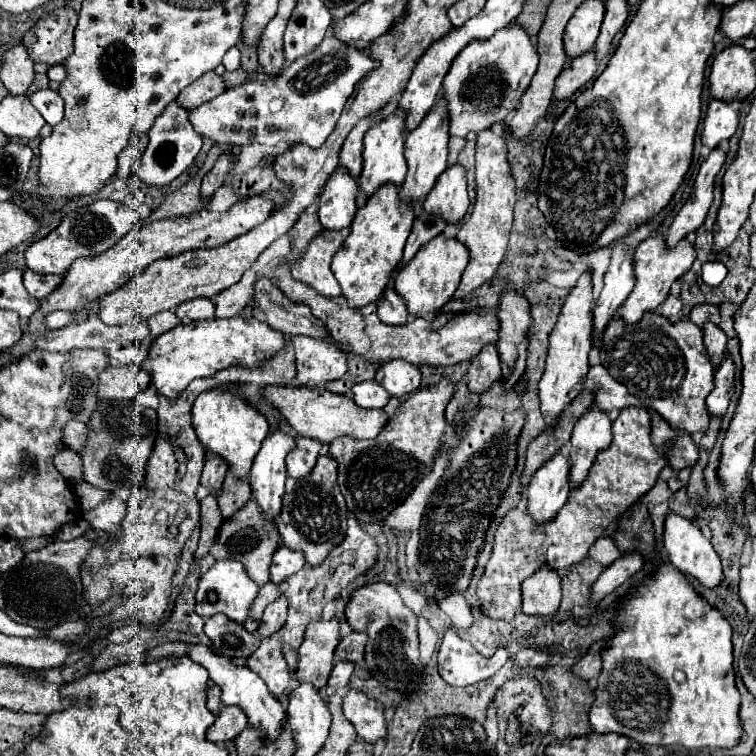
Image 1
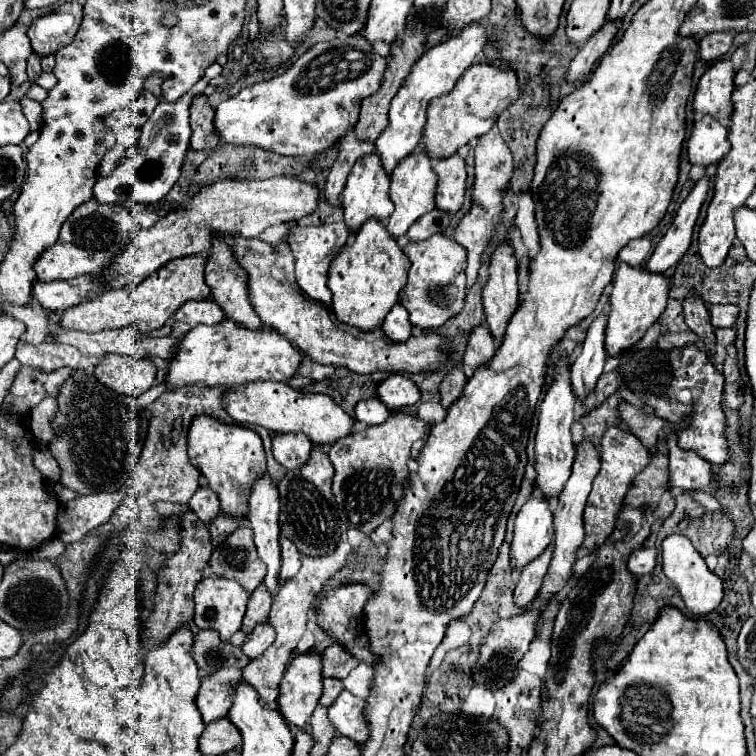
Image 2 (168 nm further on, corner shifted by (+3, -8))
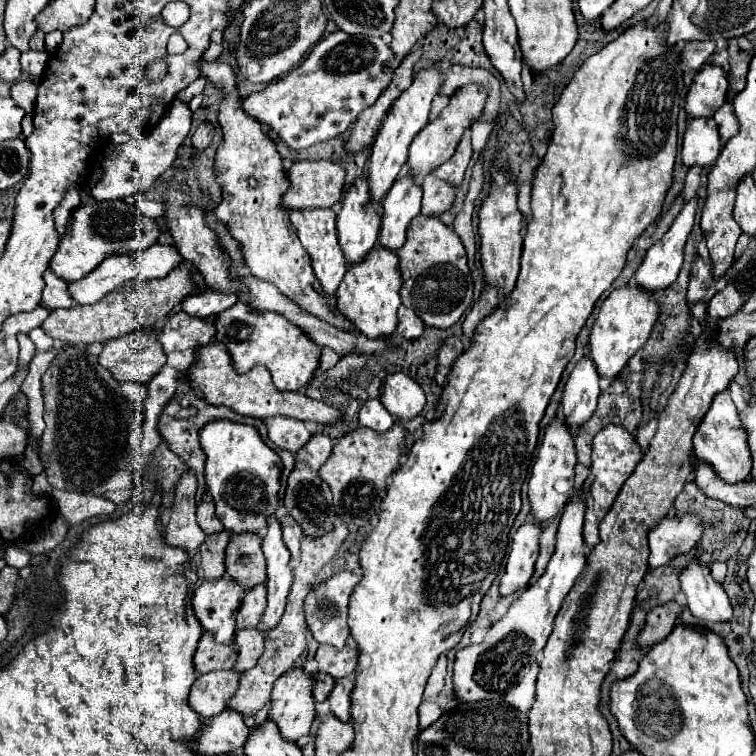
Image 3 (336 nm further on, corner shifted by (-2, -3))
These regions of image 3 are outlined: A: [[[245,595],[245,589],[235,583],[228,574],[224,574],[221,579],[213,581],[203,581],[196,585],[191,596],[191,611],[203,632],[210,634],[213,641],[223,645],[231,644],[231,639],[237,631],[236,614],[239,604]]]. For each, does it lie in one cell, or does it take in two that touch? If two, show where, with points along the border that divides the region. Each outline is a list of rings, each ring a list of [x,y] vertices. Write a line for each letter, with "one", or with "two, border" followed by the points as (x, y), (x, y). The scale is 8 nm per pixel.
A: one

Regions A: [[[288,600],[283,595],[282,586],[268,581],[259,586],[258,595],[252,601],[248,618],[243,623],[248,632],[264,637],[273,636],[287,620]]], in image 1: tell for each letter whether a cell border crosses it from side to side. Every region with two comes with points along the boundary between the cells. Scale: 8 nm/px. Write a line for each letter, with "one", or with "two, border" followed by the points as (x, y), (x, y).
A: two, border (282, 595), (274, 599), (263, 610), (257, 625), (257, 632)

